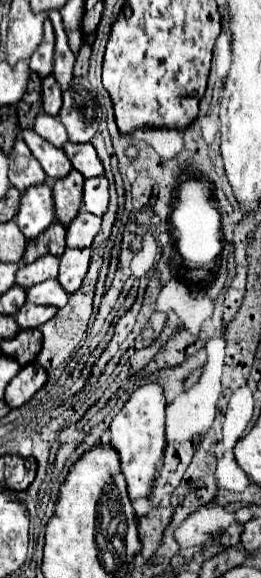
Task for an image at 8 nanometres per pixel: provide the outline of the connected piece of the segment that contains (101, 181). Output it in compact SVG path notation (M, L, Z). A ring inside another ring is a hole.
M93 177L85 181L83 191L83 205L85 211L101 217L109 203L109 191L107 191L107 179L105 177Z

